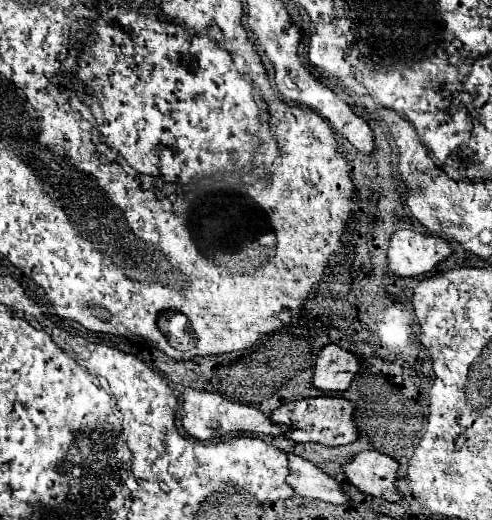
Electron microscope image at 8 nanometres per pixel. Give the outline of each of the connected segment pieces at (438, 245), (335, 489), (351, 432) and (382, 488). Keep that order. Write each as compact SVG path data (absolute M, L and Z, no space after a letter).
M397 230L391 236L387 260L395 276L421 276L431 272L449 254L451 248L443 238L417 234L413 230Z
M287 454L289 458L289 476L287 484L299 494L309 496L315 500L323 500L329 504L345 504L347 496L339 482L335 482L329 474L319 470L315 464L311 464L305 458L299 458L295 454Z
M319 396L319 398L305 398L281 404L277 410L271 412L269 418L273 424L289 426L285 436L293 442L319 442L325 446L341 446L357 440L357 428L353 424L353 408L355 406L349 400Z
M377 450L359 452L347 464L343 464L343 472L355 488L359 488L363 494L383 498L387 502L401 500L401 494L395 488L397 468L399 464L393 458Z

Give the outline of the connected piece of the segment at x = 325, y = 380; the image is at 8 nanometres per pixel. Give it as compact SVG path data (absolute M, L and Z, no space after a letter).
M333 344L325 346L317 356L311 386L327 392L343 392L359 368L361 364L351 352Z

